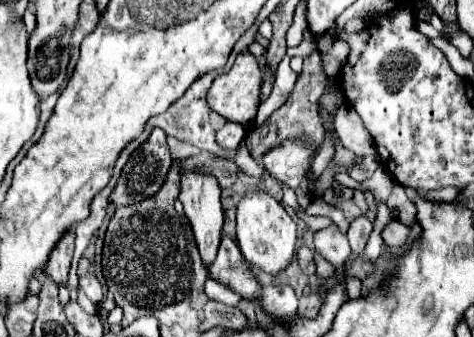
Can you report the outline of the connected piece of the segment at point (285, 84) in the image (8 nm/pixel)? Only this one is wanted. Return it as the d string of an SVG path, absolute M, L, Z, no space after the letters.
M284 55L284 59L280 61L280 65L278 65L278 69L276 69L276 83L274 83L274 89L272 89L270 97L260 103L258 115L256 115L254 123L252 123L252 127L258 125L258 123L262 123L272 111L276 111L276 109L288 99L288 95L290 95L290 91L294 89L296 81L298 81L298 73L292 71L290 61L288 61L288 55Z

